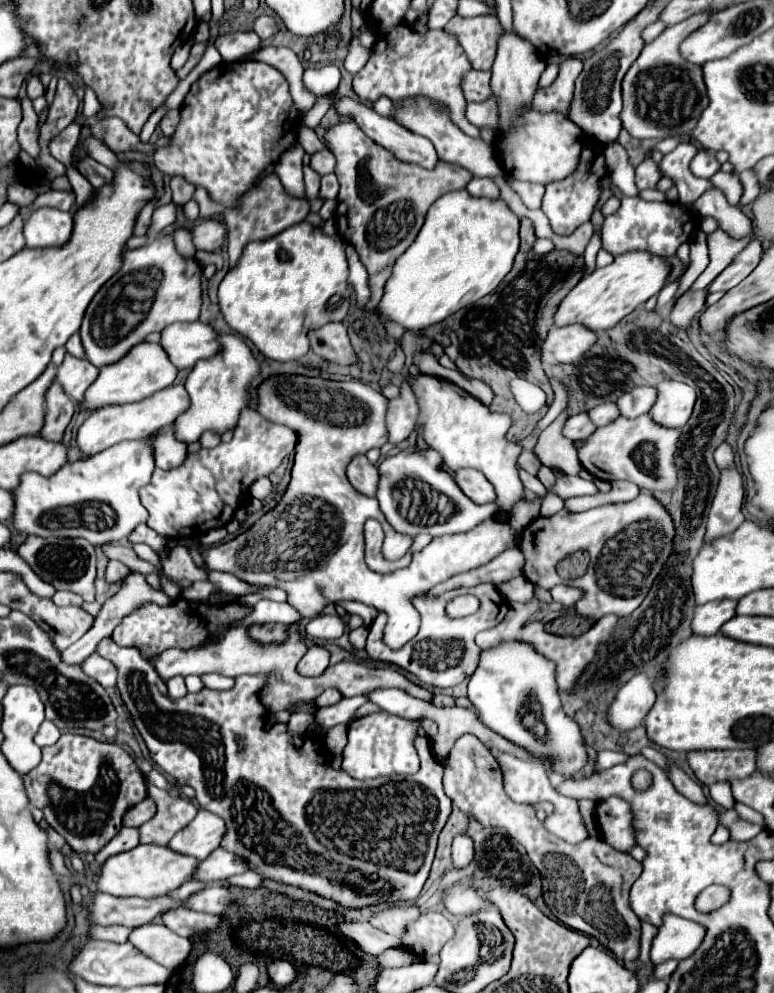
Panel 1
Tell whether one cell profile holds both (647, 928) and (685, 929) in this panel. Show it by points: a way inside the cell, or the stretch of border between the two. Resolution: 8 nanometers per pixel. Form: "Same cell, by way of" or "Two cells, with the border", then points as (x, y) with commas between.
Two cells, with the border (652, 966), (651, 960), (649, 959), (649, 953), (652, 945), (652, 940), (658, 935), (659, 927)

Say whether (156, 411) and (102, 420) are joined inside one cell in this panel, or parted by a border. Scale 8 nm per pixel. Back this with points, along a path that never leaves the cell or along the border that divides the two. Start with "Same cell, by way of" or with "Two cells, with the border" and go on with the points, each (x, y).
Same cell, by way of (126, 420)

